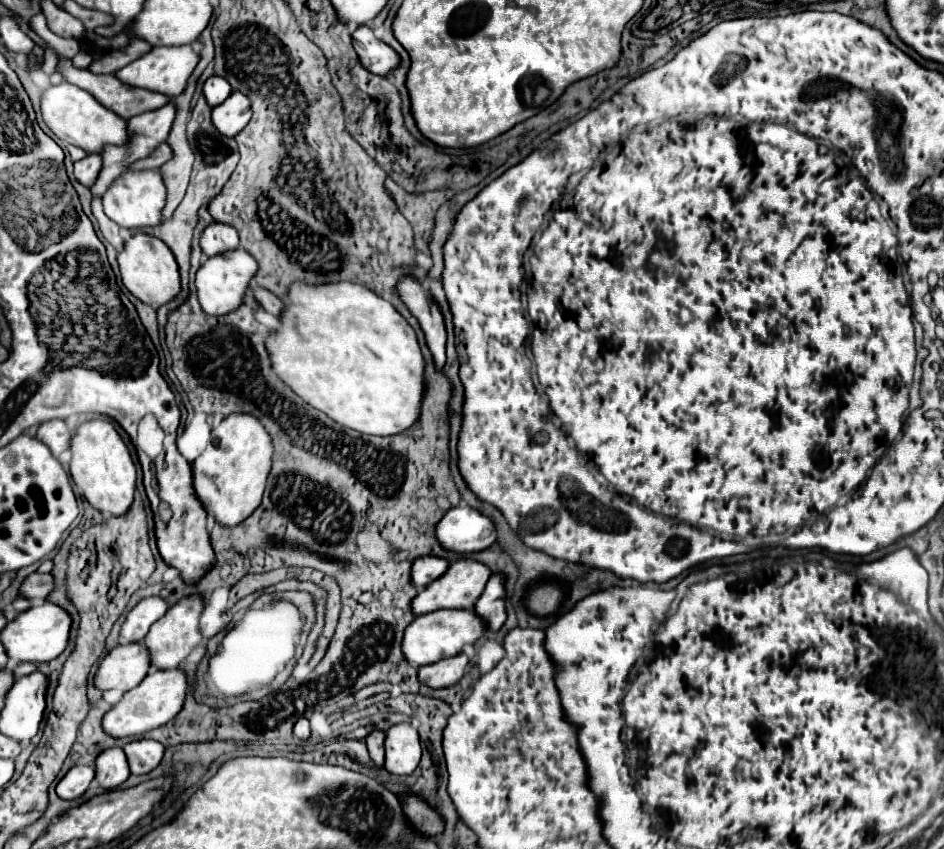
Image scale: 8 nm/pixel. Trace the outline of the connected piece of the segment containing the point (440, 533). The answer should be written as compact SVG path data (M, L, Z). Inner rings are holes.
M456 506L436 524L436 538L448 552L472 554L496 542L494 524L470 506Z

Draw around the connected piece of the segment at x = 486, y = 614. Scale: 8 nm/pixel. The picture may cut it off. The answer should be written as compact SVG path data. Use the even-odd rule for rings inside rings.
M492 574L482 596L478 598L474 612L484 620L488 632L498 632L506 620L504 608L504 578L502 574Z

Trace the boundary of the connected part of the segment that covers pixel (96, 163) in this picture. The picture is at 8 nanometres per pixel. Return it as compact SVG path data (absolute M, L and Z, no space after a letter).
M88 154L82 160L74 162L74 176L80 184L92 186L96 182L100 168L102 168L102 156L100 154Z

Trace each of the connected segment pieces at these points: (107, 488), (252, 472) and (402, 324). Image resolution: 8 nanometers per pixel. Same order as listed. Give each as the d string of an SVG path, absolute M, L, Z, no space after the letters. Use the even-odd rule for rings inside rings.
M100 418L86 420L74 432L70 442L70 452L72 452L70 474L74 484L78 486L78 492L102 514L122 516L134 500L136 466L130 458L128 446L116 432L114 424Z
M230 414L216 428L206 450L192 464L194 496L202 502L220 526L238 526L262 500L264 484L270 472L272 442L264 426L250 414Z
M292 282L286 298L288 304L280 314L280 326L266 342L276 376L304 402L346 428L376 436L392 436L410 428L420 412L424 358L412 326L400 312L366 286L354 282L330 282L324 286Z

